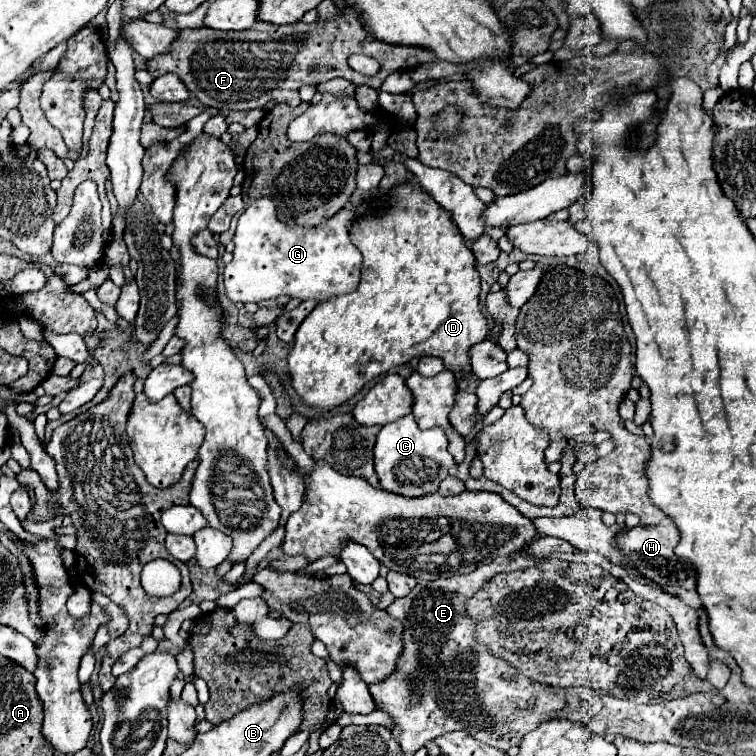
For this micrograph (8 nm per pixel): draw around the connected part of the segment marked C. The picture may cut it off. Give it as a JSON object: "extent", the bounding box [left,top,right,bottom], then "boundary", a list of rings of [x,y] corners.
{"extent":[374,414,456,498],"boundary":[[[408,414],[392,424],[382,426],[382,430],[378,432],[374,446],[374,466],[380,486],[384,490],[408,498],[418,498],[436,492],[440,482],[450,474],[456,462],[448,452],[448,440],[444,436],[444,430],[420,430],[414,422],[414,416]]]}

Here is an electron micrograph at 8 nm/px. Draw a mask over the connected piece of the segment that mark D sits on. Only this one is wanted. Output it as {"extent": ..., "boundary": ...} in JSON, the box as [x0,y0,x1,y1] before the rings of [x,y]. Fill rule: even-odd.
{"extent":[288,184,488,412],"boundary":[[[400,184],[396,188],[390,190],[390,196],[388,196],[388,210],[382,212],[378,218],[370,216],[366,218],[364,222],[360,220],[358,224],[352,226],[352,242],[354,246],[358,246],[358,250],[362,252],[364,256],[364,262],[362,262],[362,280],[360,280],[360,286],[356,292],[352,294],[344,294],[344,296],[334,296],[330,298],[328,302],[322,302],[318,304],[310,314],[308,318],[300,324],[296,336],[294,336],[294,342],[292,342],[292,348],[288,352],[288,372],[290,372],[290,378],[292,378],[292,388],[294,392],[298,394],[298,398],[316,408],[318,412],[328,412],[340,404],[344,404],[346,400],[350,400],[354,394],[358,394],[368,382],[372,382],[374,378],[386,374],[388,370],[400,366],[400,364],[406,364],[410,362],[414,356],[440,356],[442,360],[446,360],[446,368],[454,368],[454,370],[470,370],[470,364],[468,364],[468,350],[472,344],[476,342],[482,342],[488,334],[488,326],[486,326],[486,318],[480,310],[480,300],[478,300],[478,294],[480,294],[480,278],[478,278],[478,272],[476,272],[476,262],[474,262],[474,254],[470,252],[470,248],[464,244],[462,236],[460,236],[460,230],[456,228],[456,224],[452,222],[452,214],[448,214],[448,210],[444,210],[430,194],[426,194],[418,184]]]}

